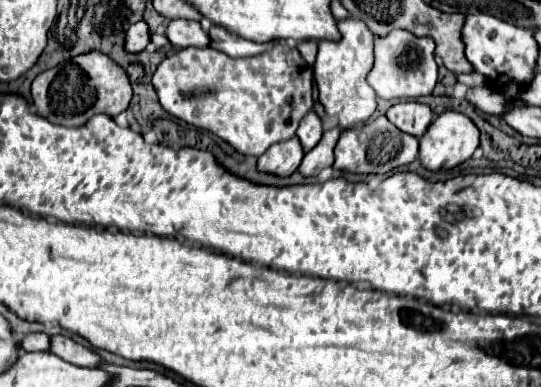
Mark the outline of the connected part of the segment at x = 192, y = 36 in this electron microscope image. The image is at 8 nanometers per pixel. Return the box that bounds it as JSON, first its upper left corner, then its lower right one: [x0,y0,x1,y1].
[167,21,209,47]

